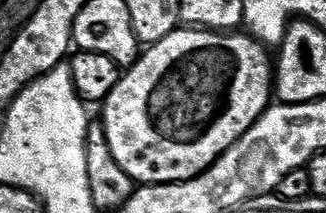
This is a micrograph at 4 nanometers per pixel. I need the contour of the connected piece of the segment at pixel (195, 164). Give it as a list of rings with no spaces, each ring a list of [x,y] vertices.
[[[177,28],[170,32],[162,40],[151,43],[136,59],[136,63],[127,67],[121,73],[118,84],[114,92],[105,98],[102,103],[104,109],[104,119],[102,125],[106,132],[106,138],[110,144],[110,150],[114,152],[114,160],[118,160],[118,166],[126,176],[130,176],[133,183],[141,186],[166,185],[169,182],[188,181],[206,172],[212,165],[235,144],[243,134],[255,124],[263,114],[268,111],[268,107],[274,98],[274,58],[269,47],[265,46],[259,38],[252,37],[251,33],[243,32],[221,32],[218,30],[206,30],[203,28]]]

